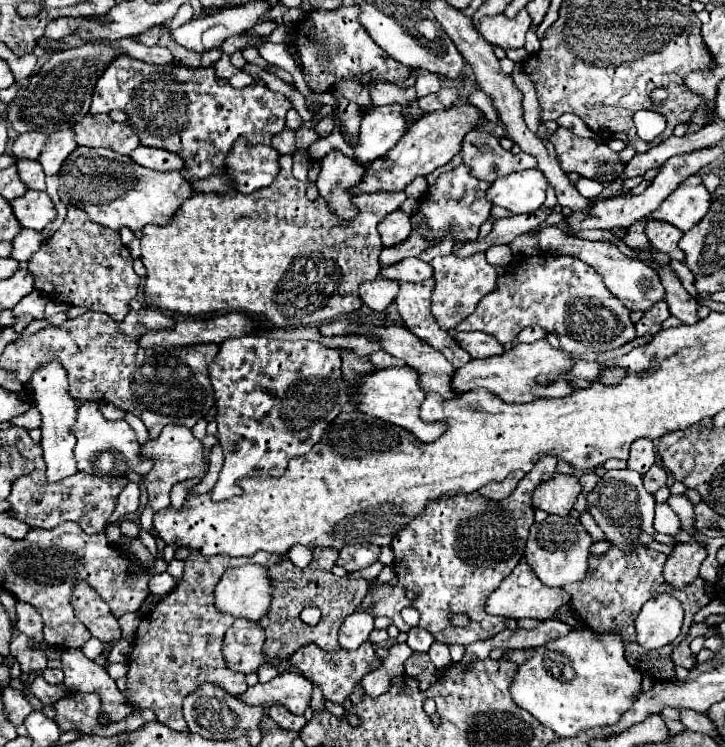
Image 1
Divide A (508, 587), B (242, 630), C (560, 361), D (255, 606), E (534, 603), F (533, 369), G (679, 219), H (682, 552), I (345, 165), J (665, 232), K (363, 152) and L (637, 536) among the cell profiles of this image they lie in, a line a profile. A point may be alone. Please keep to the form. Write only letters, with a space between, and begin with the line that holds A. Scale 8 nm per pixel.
A E
B
C F
D
G
H
I
J
K
L

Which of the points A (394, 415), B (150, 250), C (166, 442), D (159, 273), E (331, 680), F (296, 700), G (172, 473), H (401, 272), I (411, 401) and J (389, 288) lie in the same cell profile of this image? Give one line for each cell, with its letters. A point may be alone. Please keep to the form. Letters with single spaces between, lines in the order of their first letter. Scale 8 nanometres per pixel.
A I
B D
C G
E
F
H
J

